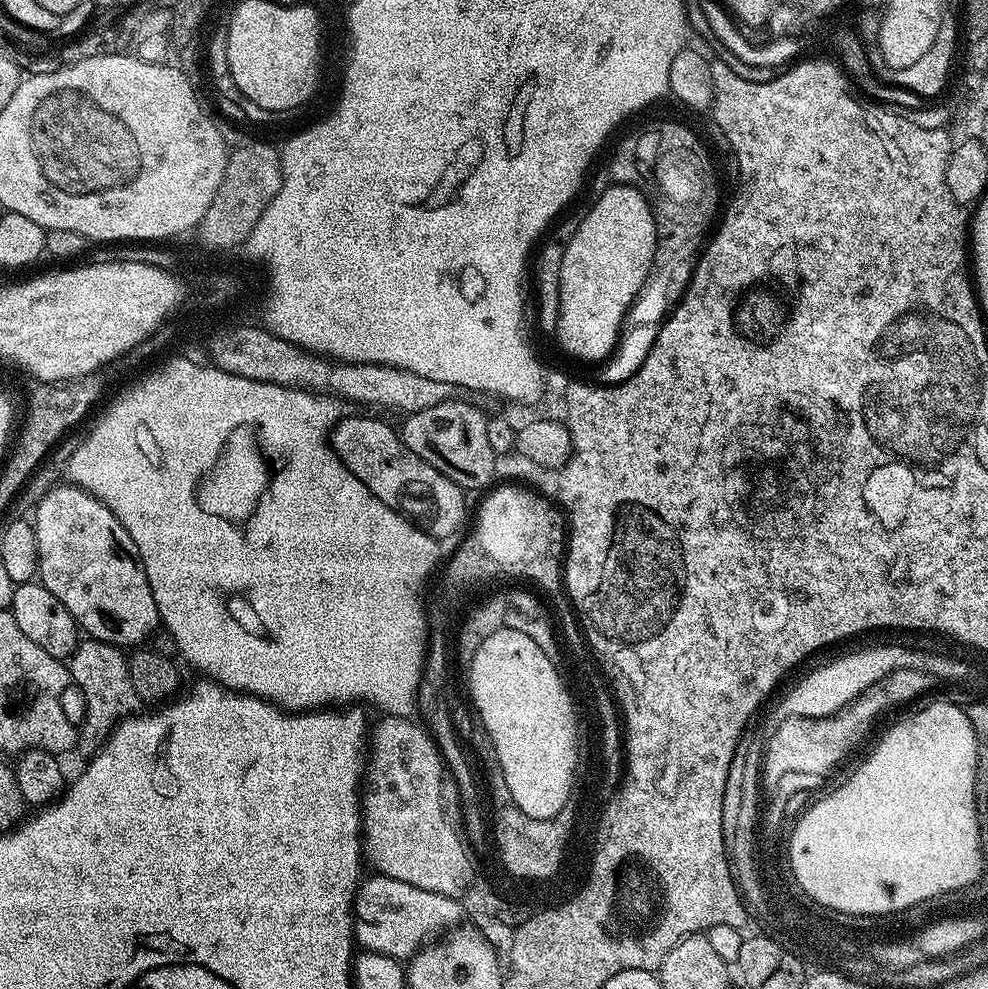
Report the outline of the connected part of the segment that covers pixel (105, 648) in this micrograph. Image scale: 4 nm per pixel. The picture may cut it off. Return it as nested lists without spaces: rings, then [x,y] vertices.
[[[91,638],[81,639],[68,657],[68,674],[74,688],[84,695],[84,725],[78,728],[78,744],[88,754],[95,753],[107,741],[113,728],[137,711],[138,697],[131,685],[127,655],[115,644]]]

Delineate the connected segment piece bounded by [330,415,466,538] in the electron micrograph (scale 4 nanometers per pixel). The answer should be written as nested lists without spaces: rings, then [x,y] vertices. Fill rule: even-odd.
[[[345,415],[332,428],[330,443],[340,461],[346,466],[346,470],[350,470],[350,474],[354,474],[354,478],[358,478],[358,482],[362,482],[362,486],[366,486],[366,490],[370,490],[370,494],[374,494],[374,498],[380,499],[386,506],[395,508],[396,511],[407,516],[416,527],[437,538],[452,536],[459,530],[460,523],[464,520],[465,489],[450,482],[450,478],[446,478],[446,474],[434,470],[434,466],[430,466],[430,462],[422,462],[422,458],[418,458],[418,454],[414,454],[414,450],[406,447],[401,433],[397,429],[395,432],[386,421],[375,420],[372,416]]]

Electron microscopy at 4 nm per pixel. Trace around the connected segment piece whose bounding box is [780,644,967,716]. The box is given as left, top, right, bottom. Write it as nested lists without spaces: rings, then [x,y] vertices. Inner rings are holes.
[[[884,644],[881,648],[864,648],[861,652],[848,652],[829,664],[813,670],[804,676],[788,692],[788,697],[781,702],[781,713],[784,716],[829,716],[842,710],[852,699],[858,698],[867,687],[882,678],[886,678],[898,668],[910,670],[924,669],[937,681],[963,681],[967,674],[967,666],[963,659],[947,660],[944,656],[935,656],[932,652],[919,652],[916,648],[903,648],[900,644]]]

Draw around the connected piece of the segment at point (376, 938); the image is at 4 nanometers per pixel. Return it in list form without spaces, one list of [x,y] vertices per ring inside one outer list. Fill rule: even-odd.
[[[370,876],[361,883],[354,901],[354,940],[361,949],[407,962],[429,942],[457,927],[463,921],[460,919],[465,919],[464,906],[455,896],[418,890],[418,886],[398,882],[398,878]]]

